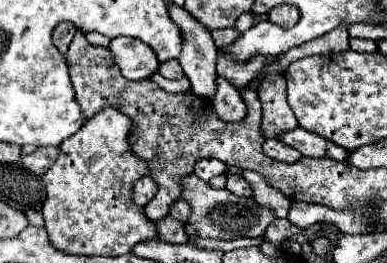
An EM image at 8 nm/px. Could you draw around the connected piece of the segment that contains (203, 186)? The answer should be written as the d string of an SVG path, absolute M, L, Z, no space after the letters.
M191 174L189 178L183 178L181 198L191 204L193 214L187 220L187 224L193 224L201 238L235 240L235 238L245 238L245 236L263 236L267 226L275 220L273 210L257 204L253 196L237 196L237 194L231 194L227 188L215 190L207 182L197 178L195 174Z

